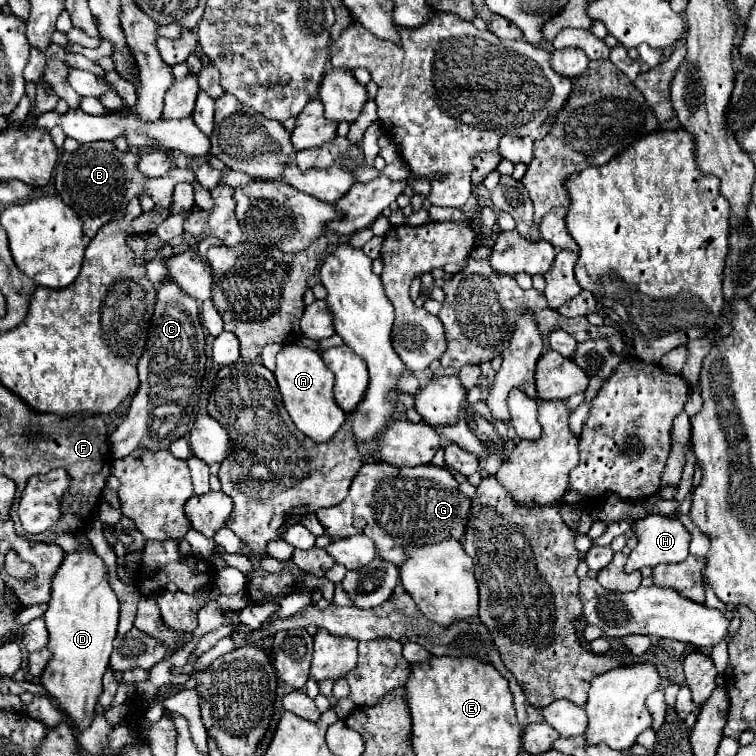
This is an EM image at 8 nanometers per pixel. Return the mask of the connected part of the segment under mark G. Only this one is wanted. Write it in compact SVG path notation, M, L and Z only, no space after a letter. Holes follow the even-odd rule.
M375 462L361 466L347 498L333 508L317 510L317 518L331 538L349 538L355 534L369 536L375 542L377 554L399 568L405 562L405 548L409 546L429 546L445 538L461 540L469 510L471 498L459 490L459 482L447 468L433 464L397 468ZM355 518L361 518L363 524L357 526Z

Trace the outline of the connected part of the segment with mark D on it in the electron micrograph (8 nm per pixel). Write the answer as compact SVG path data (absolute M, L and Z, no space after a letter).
M77 534L75 540L81 544L79 550L67 552L61 568L53 576L51 584L51 600L47 602L47 610L43 614L47 630L49 630L49 652L51 660L41 674L41 684L47 692L57 700L59 710L73 720L79 728L87 728L93 720L93 712L97 706L97 698L101 694L101 678L109 666L109 656L113 650L113 640L117 634L117 618L119 618L119 600L107 582L105 562L95 554L87 534Z

